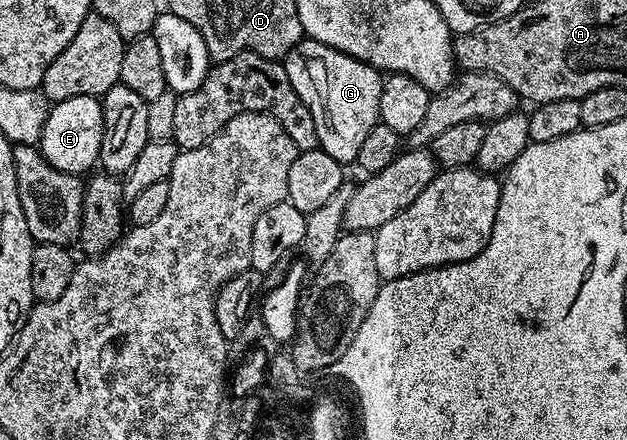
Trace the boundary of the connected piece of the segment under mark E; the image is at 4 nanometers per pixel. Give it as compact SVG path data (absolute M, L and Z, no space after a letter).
M97 96L70 97L49 110L38 150L52 167L71 175L83 176L84 171L99 164L105 130L106 108Z

